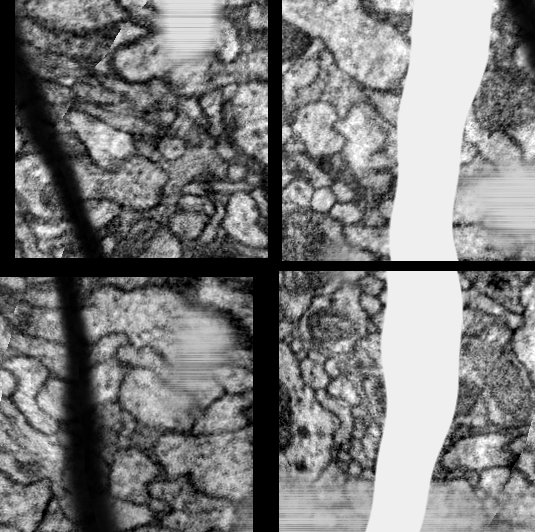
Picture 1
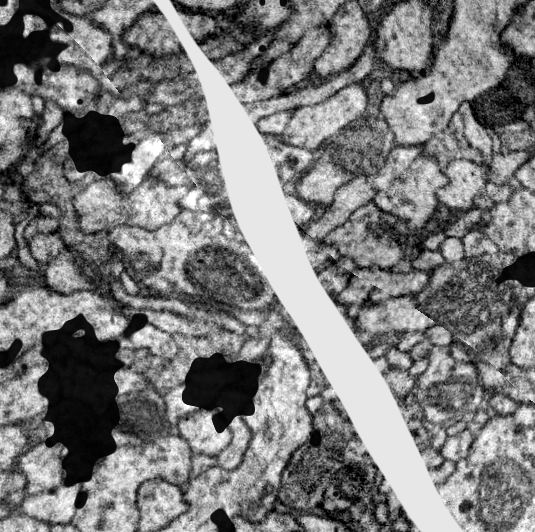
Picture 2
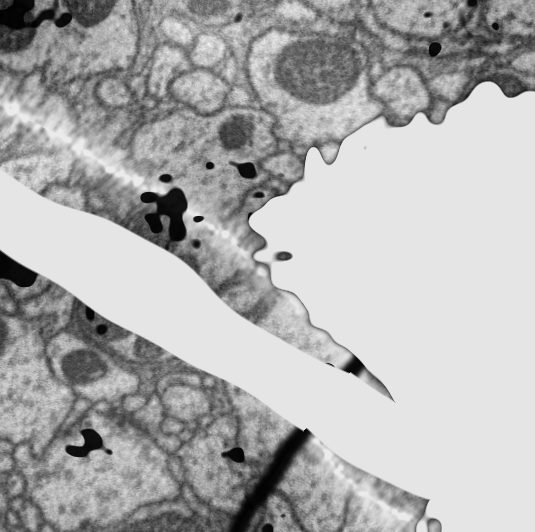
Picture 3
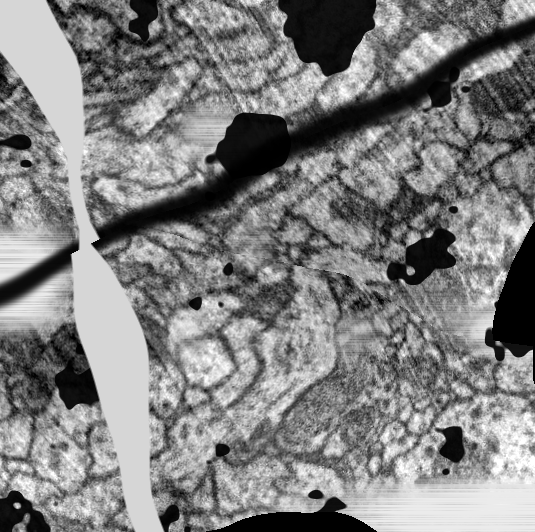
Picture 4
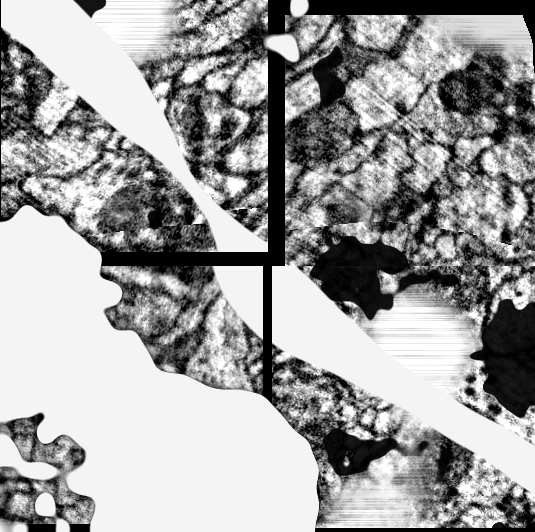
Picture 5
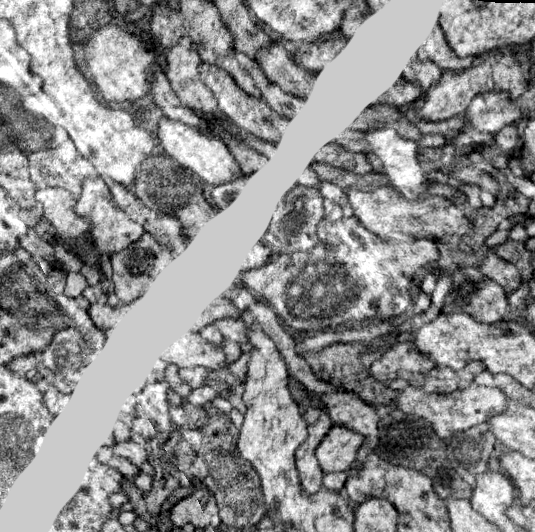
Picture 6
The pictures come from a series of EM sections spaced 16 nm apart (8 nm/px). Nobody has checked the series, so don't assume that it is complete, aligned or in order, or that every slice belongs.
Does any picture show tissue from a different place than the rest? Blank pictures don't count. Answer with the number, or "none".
3

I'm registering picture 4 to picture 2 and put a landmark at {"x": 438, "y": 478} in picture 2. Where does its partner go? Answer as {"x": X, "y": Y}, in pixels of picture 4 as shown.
{"x": 399, "y": 450}

